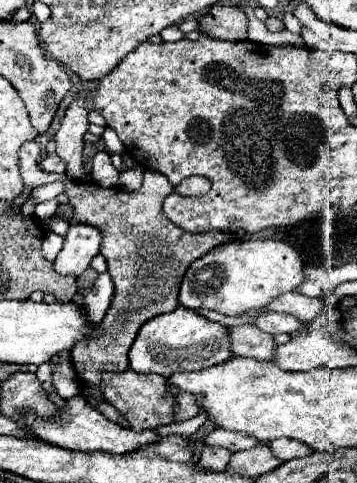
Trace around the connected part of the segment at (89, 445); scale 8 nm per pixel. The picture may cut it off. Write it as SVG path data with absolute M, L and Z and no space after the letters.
M76 395L76 397L68 399L62 407L56 407L54 419L42 419L34 411L28 411L28 409L24 411L24 419L36 437L40 437L42 441L52 443L56 447L64 447L64 449L72 449L72 451L100 451L100 453L112 453L112 455L126 455L126 453L138 451L144 445L158 443L162 439L154 431L136 433L132 429L122 429L120 425L108 421L100 411L92 409L90 403L82 395Z

